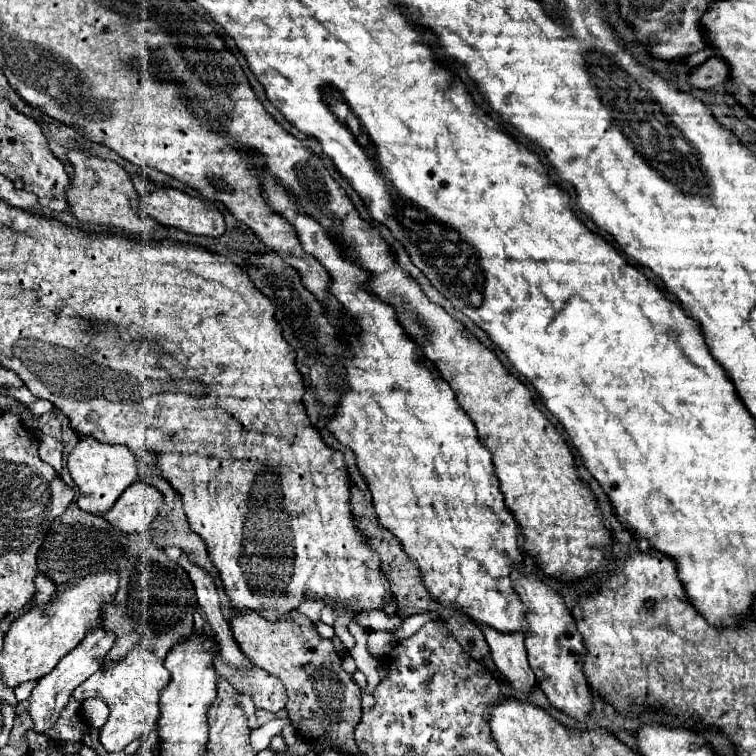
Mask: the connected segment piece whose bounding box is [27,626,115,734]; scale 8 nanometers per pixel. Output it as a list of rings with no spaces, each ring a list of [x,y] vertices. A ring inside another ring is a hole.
[[[101,626],[99,628],[95,628],[95,630],[91,630],[91,634],[87,634],[85,636],[85,640],[75,648],[75,650],[71,650],[47,676],[43,676],[39,682],[37,682],[37,686],[33,688],[33,692],[31,692],[31,696],[29,696],[29,708],[27,708],[27,712],[29,712],[29,716],[31,716],[31,720],[33,720],[33,730],[37,732],[37,734],[45,734],[49,728],[53,728],[53,724],[57,722],[57,718],[59,718],[59,712],[65,708],[65,704],[69,702],[69,698],[71,698],[71,692],[79,686],[79,684],[83,684],[93,672],[97,672],[97,668],[101,668],[101,664],[103,664],[103,658],[105,658],[105,654],[111,650],[111,646],[113,646],[113,634],[109,634],[109,632],[105,632]]]

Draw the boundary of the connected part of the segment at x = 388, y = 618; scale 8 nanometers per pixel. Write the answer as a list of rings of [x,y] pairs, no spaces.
[[[373,610],[373,612],[361,612],[355,616],[357,624],[365,626],[367,630],[397,630],[401,624],[401,618],[397,614],[385,614],[385,610]]]

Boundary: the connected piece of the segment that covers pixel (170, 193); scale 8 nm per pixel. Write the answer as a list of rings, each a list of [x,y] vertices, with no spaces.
[[[159,188],[153,194],[149,194],[147,198],[143,198],[141,200],[141,212],[149,218],[155,218],[163,226],[173,226],[173,228],[179,228],[179,230],[195,234],[195,236],[217,238],[225,232],[223,214],[215,206],[211,206],[209,202],[205,202],[201,198],[195,198],[195,196],[189,196],[181,190],[175,190],[175,188]]]

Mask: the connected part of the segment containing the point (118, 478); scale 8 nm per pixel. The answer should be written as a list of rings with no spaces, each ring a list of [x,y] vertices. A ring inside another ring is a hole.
[[[93,436],[79,438],[75,448],[69,452],[67,470],[79,488],[77,506],[91,514],[101,514],[101,512],[109,510],[115,504],[115,500],[121,496],[121,492],[137,478],[135,458],[129,448],[119,446],[119,444],[115,446],[115,444],[99,442]]]

